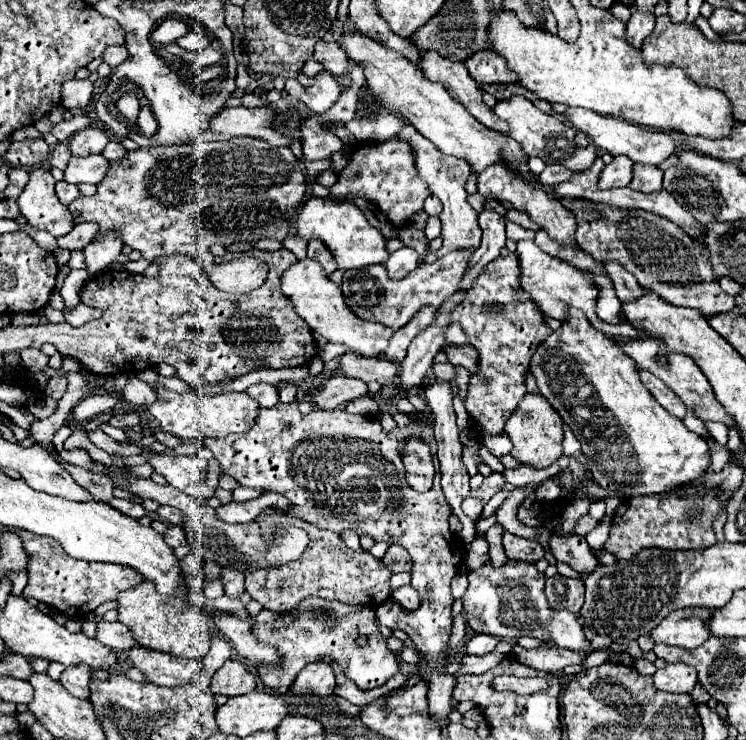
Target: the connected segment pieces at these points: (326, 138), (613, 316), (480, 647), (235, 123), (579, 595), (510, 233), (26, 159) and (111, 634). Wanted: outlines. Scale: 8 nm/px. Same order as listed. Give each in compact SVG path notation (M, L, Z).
M314 114L312 118L302 122L302 148L306 160L322 160L330 158L334 152L344 148L344 142L326 130L322 130L322 114Z
M592 274L598 288L600 288L600 298L598 298L598 316L604 320L604 322L610 322L610 324L620 324L622 320L618 318L618 308L622 306L620 300L616 298L616 292L612 288L612 282L610 278L606 276L598 276L598 274Z
M474 634L468 640L466 652L468 654L474 654L474 656L486 656L486 654L490 654L496 648L498 642L500 642L500 638L496 638L496 636L490 636L490 634Z
M224 108L210 122L210 130L202 134L200 142L224 142L236 136L248 136L264 140L270 146L290 146L290 140L280 132L274 132L274 108Z
M554 574L552 578L546 578L546 596L548 596L550 608L570 610L578 614L584 600L584 584L578 578L566 578L566 576Z
M508 222L506 224L506 236L512 238L512 240L534 240L534 232L532 230L526 230L514 222Z
M36 138L36 140L12 142L4 158L10 166L34 166L46 160L48 152L50 152L50 146L42 138Z
M98 622L98 632L96 632L96 638L110 646L112 650L116 652L122 652L122 650L130 650L134 646L134 638L132 638L132 632L120 624L120 622Z

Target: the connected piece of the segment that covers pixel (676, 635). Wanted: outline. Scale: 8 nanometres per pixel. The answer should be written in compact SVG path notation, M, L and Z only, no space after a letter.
M708 608L674 610L650 632L650 636L654 642L664 642L668 646L692 650L710 638L710 630L706 628L708 618Z

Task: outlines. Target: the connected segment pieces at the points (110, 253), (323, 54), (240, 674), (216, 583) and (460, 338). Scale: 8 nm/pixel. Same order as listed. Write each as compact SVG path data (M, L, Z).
M100 232L100 236L84 248L88 274L96 276L106 270L106 266L122 252L122 246L124 244L122 240L118 240L116 232Z
M318 42L316 50L314 50L314 58L324 66L324 70L328 70L334 76L342 76L346 72L346 54L342 52L342 48L334 42Z
M228 660L212 678L212 694L222 696L242 696L256 688L256 676L250 674L242 662Z
M206 580L204 582L204 592L208 598L220 598L224 594L222 582L220 580Z
M451 323L446 329L446 341L455 345L467 345L469 344L467 336L458 323Z

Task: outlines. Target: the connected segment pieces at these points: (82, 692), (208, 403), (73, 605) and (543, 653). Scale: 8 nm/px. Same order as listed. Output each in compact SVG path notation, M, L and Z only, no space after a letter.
M86 664L70 666L70 668L66 668L66 670L62 672L60 682L62 682L62 686L66 686L68 692L72 692L74 696L84 698L84 700L90 700L90 688L88 688L90 674L92 674L92 670L90 670Z
M156 388L156 402L150 404L150 414L158 420L160 428L184 442L200 442L204 438L218 438L228 434L242 434L254 426L260 404L246 392L226 392L220 396L198 396L194 392L178 394L166 388Z
M10 528L12 532L20 534L22 540L24 540L24 546L26 546L26 552L30 554L30 562L28 562L28 584L26 584L26 590L22 592L26 598L36 598L38 602L46 602L50 606L54 606L56 610L60 610L62 614L66 616L82 616L82 614L90 614L94 612L100 604L104 602L112 602L116 600L118 592L122 590L128 590L128 588L134 588L142 582L142 576L138 576L138 572L134 572L132 568L126 568L126 566L120 566L120 564L102 564L102 562L84 562L84 560L74 560L70 558L62 546L56 542L56 540L50 540L46 536L36 536L32 532L26 532L26 530L14 530Z
M514 644L512 654L516 656L518 662L522 662L522 664L526 664L530 668L556 674L564 666L584 664L584 660L588 658L590 652L574 652L574 650L558 648L558 646L540 646L540 648L534 648L534 650L524 650L518 644Z

